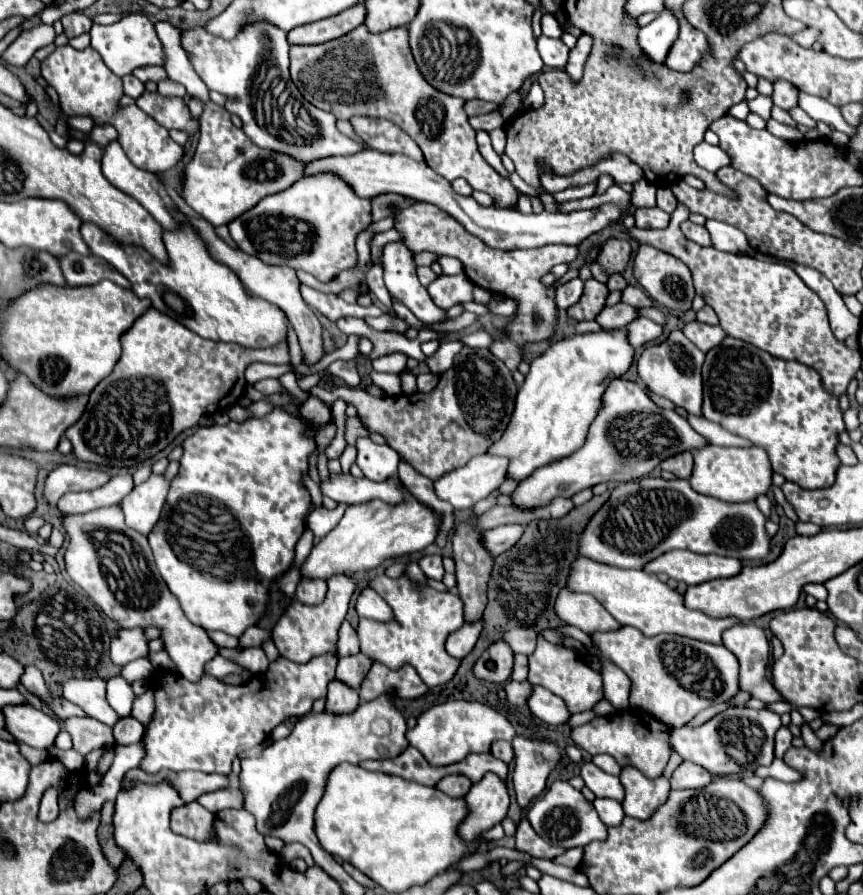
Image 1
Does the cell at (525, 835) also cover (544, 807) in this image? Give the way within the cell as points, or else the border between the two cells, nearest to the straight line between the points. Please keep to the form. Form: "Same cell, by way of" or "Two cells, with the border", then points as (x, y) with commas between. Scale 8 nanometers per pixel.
Two cells, with the border (526, 818), (528, 818), (534, 831), (544, 841), (563, 847), (565, 850)

